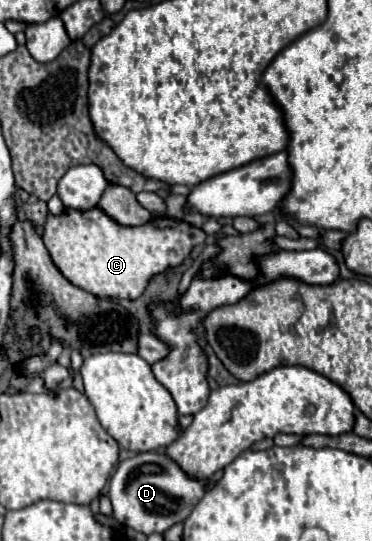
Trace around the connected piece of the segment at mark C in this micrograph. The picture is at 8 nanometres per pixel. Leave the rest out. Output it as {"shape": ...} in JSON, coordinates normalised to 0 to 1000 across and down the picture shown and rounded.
{"shape":[[[245,384],[239,392],[175,388],[164,399],[126,399],[116,429],[116,447],[137,470],[137,481],[191,525],[266,551],[336,551],[336,555],[374,551],[390,540],[406,514],[444,506],[449,495],[487,492],[513,470],[519,455],[548,449],[551,442],[554,433],[538,421],[465,403],[411,403],[384,418],[336,421],[304,410],[293,399],[282,399],[266,384]]]}

